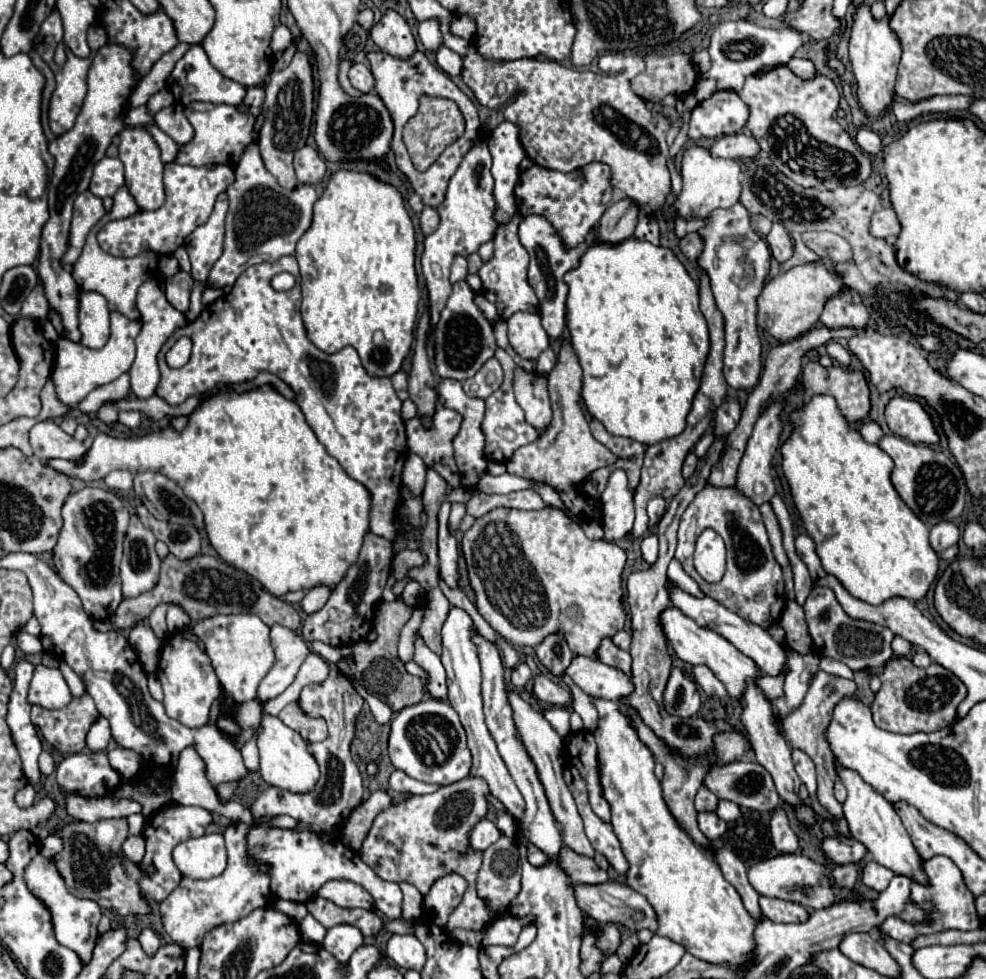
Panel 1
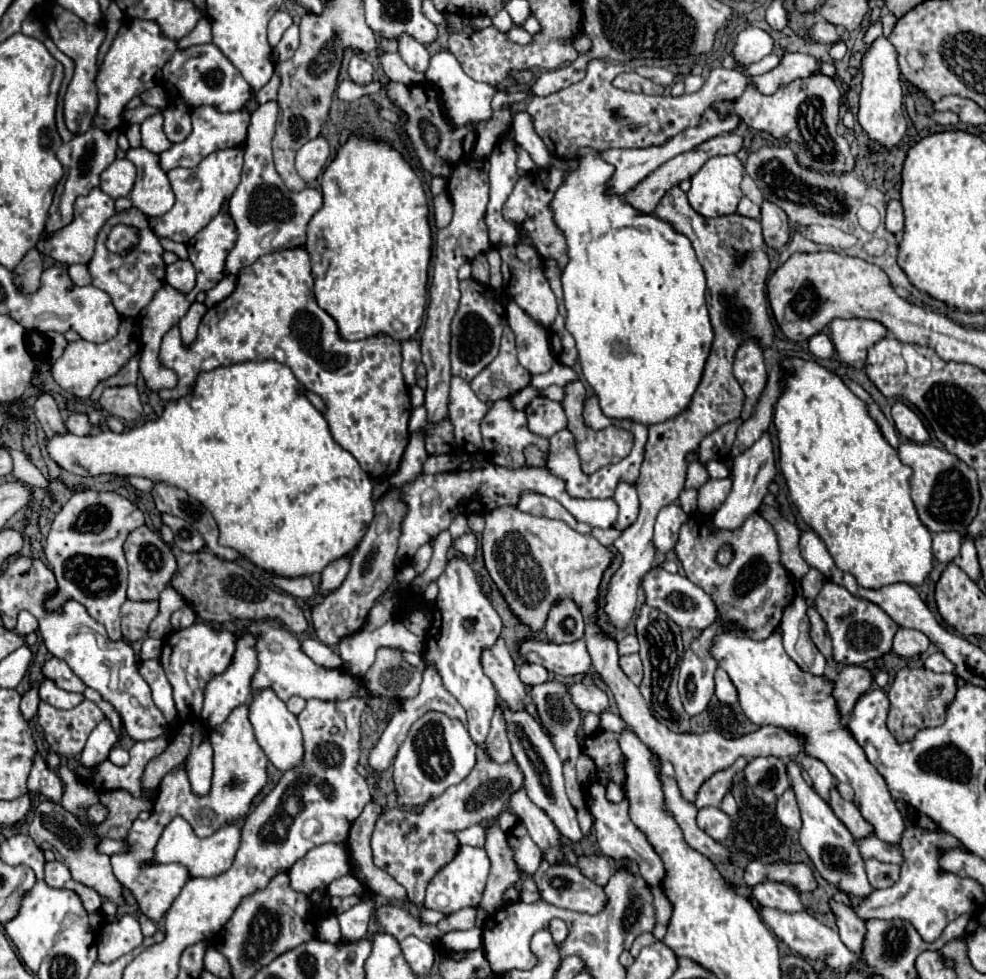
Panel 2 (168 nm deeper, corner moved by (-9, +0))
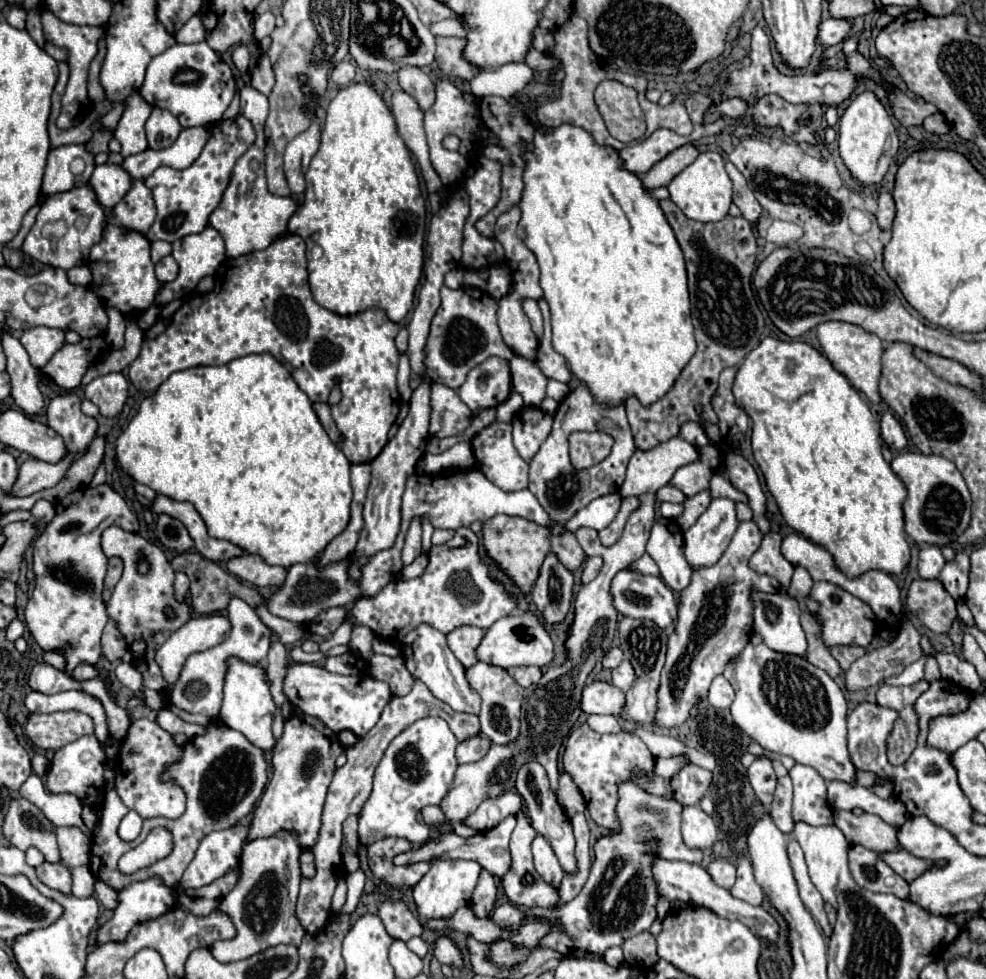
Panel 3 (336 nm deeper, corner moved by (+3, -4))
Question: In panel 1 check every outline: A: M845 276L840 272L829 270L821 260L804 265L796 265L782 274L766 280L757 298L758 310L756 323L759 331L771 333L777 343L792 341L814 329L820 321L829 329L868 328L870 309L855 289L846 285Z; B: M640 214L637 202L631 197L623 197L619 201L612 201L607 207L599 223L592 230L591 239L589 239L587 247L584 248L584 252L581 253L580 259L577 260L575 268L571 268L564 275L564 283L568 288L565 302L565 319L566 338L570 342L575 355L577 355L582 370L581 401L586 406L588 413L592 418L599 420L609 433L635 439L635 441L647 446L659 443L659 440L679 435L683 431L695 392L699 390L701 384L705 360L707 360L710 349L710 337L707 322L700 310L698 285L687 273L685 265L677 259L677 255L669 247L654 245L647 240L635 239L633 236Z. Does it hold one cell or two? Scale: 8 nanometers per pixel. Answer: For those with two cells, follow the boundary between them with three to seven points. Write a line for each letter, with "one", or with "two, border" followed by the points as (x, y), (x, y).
A: two, border (848, 287), (844, 288), (825, 304), (819, 316), (820, 320)
B: two, border (632, 236), (628, 236), (618, 242), (608, 242), (605, 239), (591, 237)

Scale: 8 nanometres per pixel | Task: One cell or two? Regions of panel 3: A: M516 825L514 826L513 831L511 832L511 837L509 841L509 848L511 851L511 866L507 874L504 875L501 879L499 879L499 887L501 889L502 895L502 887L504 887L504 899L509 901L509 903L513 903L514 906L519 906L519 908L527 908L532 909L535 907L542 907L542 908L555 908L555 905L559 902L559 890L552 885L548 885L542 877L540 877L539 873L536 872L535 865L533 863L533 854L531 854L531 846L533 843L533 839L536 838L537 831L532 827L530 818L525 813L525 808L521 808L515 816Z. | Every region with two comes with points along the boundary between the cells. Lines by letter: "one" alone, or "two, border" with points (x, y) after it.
A: one

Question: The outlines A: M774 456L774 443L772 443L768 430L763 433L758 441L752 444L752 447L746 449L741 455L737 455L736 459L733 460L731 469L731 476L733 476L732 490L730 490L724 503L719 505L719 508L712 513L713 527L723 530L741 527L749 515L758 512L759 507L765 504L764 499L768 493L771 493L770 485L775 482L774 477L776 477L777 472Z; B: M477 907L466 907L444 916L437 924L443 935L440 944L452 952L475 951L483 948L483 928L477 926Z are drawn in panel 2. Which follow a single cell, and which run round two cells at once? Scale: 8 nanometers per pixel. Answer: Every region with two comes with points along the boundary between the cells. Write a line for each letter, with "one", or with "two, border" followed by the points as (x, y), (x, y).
A: one
B: two, border (476, 926), (467, 929), (450, 930), (443, 935)

